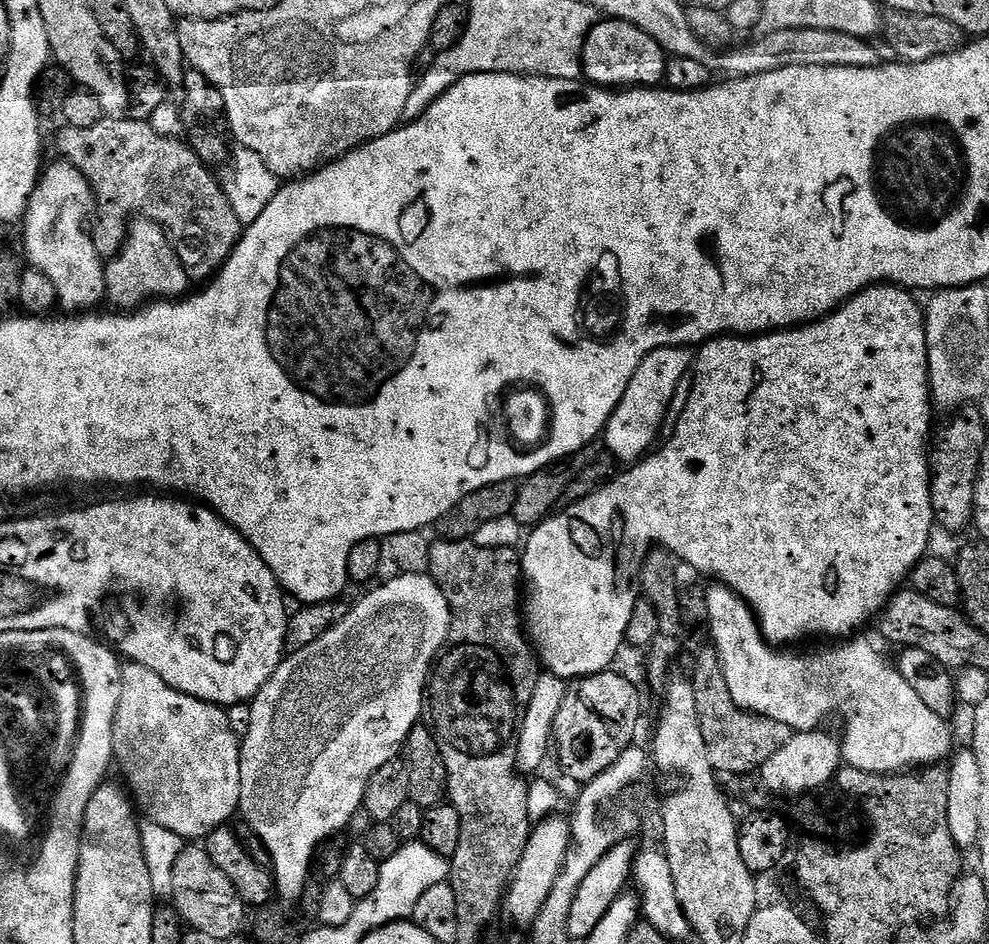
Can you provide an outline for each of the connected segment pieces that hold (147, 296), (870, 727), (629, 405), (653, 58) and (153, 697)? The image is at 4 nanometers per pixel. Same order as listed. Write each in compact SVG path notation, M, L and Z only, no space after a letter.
M136 218L128 225L128 236L112 260L104 265L104 291L120 310L135 310L157 298L180 298L189 291L190 281L164 229L152 220Z
M716 582L706 591L706 604L709 606L709 618L706 625L707 631L712 631L711 647L715 648L718 658L722 662L722 674L726 674L726 686L730 686L730 698L734 698L736 705L743 712L751 712L757 716L765 716L774 722L782 722L786 726L790 726L797 732L815 732L821 727L820 724L827 716L832 716L835 712L841 712L844 715L844 736L842 735L842 760L847 767L857 768L858 770L866 770L867 772L882 772L885 774L895 774L905 770L916 770L921 766L936 766L941 762L947 761L953 755L952 748L952 732L948 729L949 721L945 717L934 714L934 710L930 710L930 706L926 706L926 702L922 702L922 698L918 698L918 694L914 694L914 689L910 687L910 682L906 682L906 678L902 678L899 667L890 665L884 661L884 656L871 644L868 640L860 640L861 638L848 638L843 642L836 642L833 648L824 648L821 652L808 652L803 656L800 652L792 652L796 650L781 650L779 647L773 646L765 640L760 633L760 623L756 620L756 615L752 613L752 609L748 604L732 589L724 587L723 584Z
M691 347L686 348L659 348L654 350L634 370L634 378L626 386L626 394L622 394L622 402L614 410L608 424L604 427L602 441L606 447L607 455L613 461L631 466L644 459L653 451L657 443L656 435L668 416L668 407L686 377L694 367L694 352Z
M601 19L590 30L590 34L584 43L582 58L580 59L582 76L587 83L595 84L598 88L610 88L613 90L623 89L625 86L656 86L664 79L666 70L666 54L646 30L638 30L630 22L621 20Z
M125 663L120 673L122 694L114 714L112 743L115 767L120 767L135 807L143 815L145 812L149 821L180 835L185 842L203 841L215 828L225 827L231 821L228 819L237 815L242 786L241 737L230 726L227 711L221 705L174 690L154 670L146 670L141 664Z

